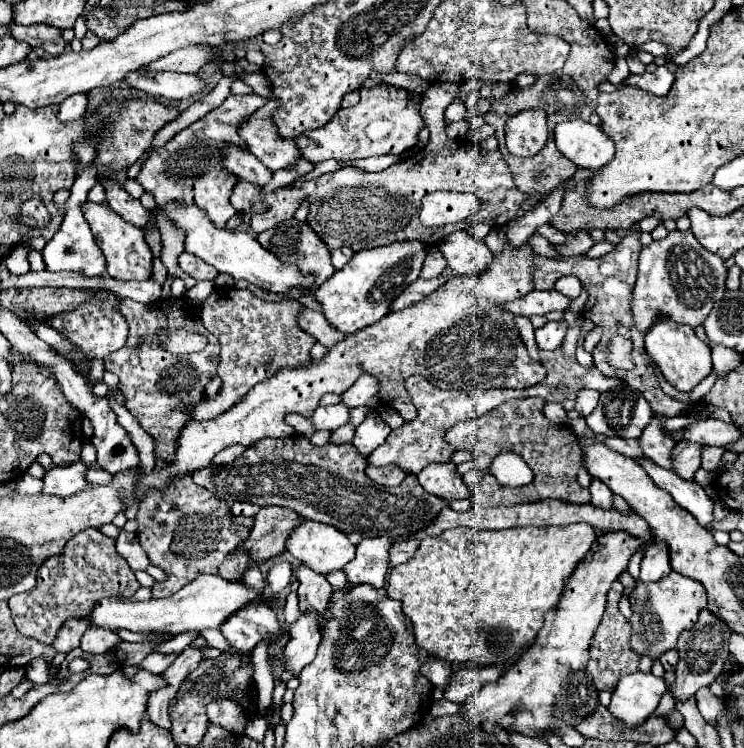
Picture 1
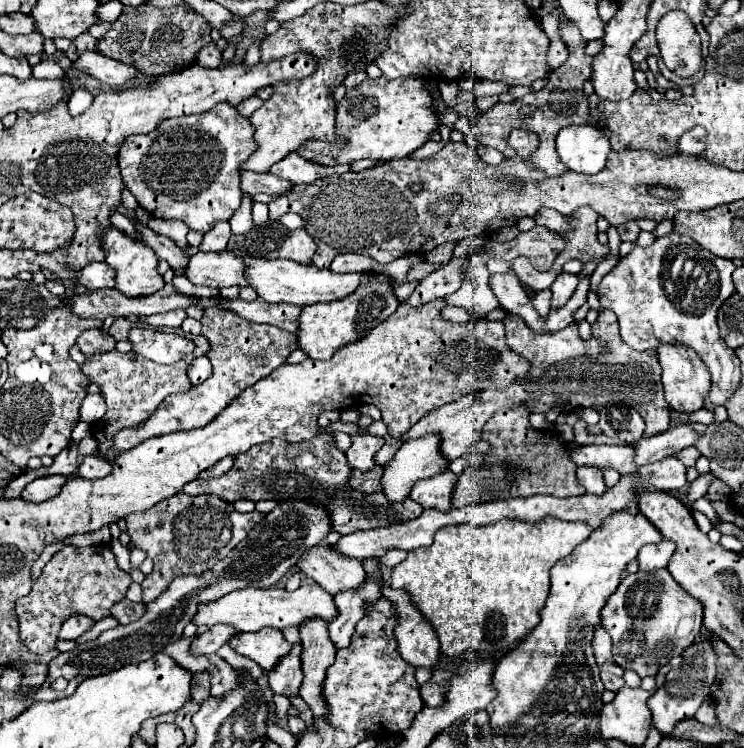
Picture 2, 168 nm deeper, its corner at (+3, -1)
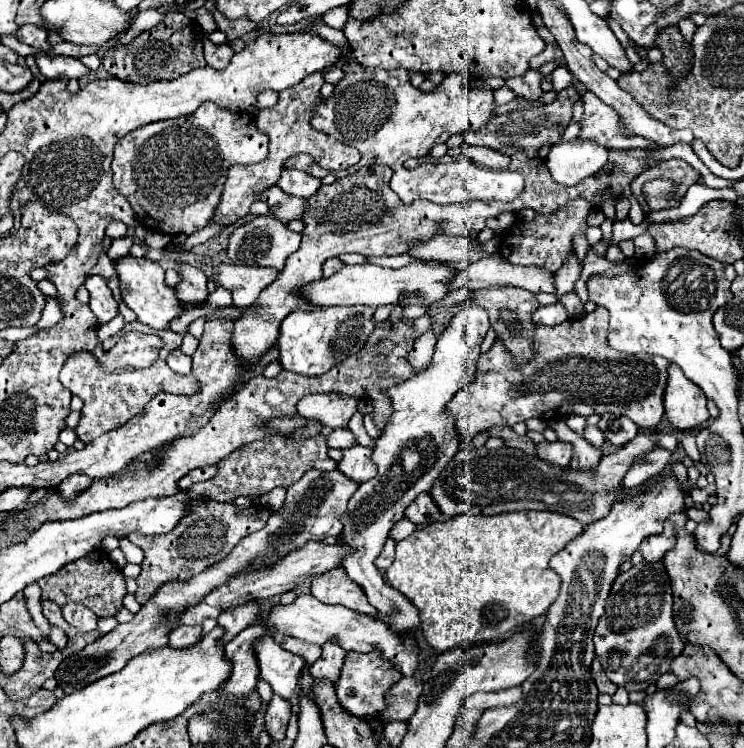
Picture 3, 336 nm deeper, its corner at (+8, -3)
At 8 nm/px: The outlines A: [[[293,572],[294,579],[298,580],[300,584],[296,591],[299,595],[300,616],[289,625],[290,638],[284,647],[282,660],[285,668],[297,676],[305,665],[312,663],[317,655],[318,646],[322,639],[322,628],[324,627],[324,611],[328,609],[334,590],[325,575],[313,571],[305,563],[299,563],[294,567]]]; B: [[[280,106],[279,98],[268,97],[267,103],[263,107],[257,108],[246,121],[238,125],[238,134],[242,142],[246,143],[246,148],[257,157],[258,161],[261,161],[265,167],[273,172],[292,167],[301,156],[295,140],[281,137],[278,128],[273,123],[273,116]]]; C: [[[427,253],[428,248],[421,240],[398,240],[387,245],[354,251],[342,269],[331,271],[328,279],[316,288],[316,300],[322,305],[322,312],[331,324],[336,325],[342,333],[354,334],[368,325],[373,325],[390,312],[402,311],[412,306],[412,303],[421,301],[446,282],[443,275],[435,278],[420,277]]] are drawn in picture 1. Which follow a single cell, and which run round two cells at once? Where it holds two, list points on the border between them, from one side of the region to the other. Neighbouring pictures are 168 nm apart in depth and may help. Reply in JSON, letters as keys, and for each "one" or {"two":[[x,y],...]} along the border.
{"A":{"two":[[300,613],[308,609],[314,610],[318,616],[317,623],[321,628]]},"B":"one","C":{"two":[[419,275],[392,301],[389,306],[390,311]]}}

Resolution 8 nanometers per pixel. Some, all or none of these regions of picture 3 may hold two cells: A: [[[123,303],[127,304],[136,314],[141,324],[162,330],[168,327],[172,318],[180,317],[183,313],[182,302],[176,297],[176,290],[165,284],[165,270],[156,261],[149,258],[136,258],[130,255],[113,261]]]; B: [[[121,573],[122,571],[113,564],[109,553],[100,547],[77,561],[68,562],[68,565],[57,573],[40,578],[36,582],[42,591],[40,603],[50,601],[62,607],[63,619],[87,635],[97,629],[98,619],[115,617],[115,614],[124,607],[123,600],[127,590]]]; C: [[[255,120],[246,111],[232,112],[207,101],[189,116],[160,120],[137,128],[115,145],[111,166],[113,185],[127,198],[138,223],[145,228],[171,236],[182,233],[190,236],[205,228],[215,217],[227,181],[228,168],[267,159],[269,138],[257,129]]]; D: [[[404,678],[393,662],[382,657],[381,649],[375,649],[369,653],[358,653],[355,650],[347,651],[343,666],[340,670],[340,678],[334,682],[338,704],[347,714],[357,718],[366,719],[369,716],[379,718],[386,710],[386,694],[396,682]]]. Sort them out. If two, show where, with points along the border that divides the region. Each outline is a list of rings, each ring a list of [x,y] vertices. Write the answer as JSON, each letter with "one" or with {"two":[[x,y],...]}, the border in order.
{"A":"one","B":{"two":[[62,607],[70,601],[79,602],[86,605],[98,618]]},"C":"one","D":"one"}

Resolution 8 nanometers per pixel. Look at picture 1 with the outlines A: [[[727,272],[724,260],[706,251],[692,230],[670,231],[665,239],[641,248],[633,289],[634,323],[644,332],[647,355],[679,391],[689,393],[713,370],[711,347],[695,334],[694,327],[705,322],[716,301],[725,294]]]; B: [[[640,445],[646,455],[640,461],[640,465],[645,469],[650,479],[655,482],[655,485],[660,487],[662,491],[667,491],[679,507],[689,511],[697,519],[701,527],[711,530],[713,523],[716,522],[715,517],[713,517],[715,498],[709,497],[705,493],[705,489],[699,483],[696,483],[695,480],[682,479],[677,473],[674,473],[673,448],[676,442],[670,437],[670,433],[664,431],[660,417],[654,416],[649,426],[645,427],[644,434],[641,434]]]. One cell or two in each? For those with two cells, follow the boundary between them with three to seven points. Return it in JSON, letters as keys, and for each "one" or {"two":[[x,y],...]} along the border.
{"A":{"two":[[693,328],[662,315],[644,332]]},"B":{"two":[[646,455],[655,464],[673,471]]}}

